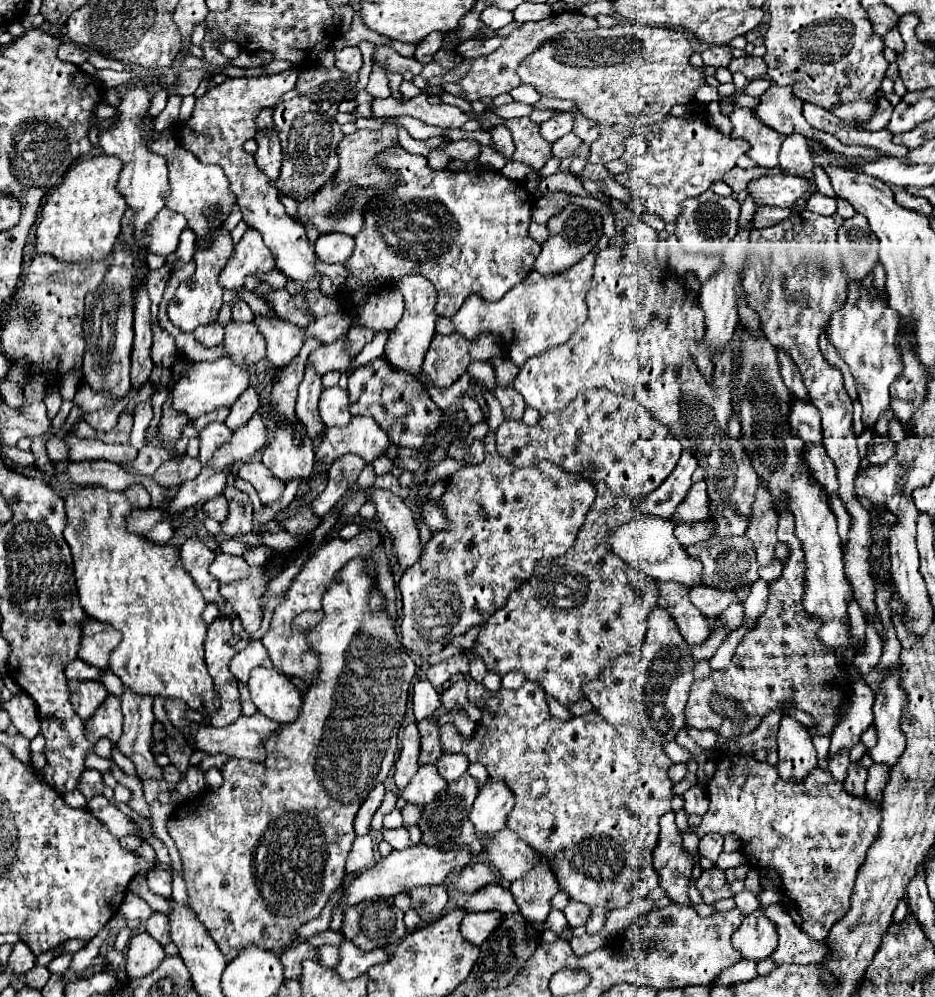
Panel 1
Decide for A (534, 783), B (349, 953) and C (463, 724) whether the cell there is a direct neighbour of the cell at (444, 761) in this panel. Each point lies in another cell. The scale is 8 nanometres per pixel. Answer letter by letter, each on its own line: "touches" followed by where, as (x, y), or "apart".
A: touches (458, 752)
B: apart
C: apart

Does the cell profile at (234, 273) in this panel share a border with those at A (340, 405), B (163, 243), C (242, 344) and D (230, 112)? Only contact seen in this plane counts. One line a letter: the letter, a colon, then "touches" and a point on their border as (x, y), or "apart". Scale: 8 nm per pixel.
A: apart
B: apart
C: apart
D: touches (265, 244)

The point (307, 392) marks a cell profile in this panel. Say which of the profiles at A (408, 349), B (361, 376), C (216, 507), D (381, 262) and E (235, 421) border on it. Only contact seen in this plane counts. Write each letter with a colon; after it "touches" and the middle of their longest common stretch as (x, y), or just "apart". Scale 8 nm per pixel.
A: apart
B: apart
C: apart
D: apart
E: apart

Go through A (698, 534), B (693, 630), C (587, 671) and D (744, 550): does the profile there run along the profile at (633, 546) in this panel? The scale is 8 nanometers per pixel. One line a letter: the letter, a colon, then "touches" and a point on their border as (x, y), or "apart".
A: touches (677, 538)
B: touches (675, 581)
C: touches (620, 557)
D: touches (698, 560)

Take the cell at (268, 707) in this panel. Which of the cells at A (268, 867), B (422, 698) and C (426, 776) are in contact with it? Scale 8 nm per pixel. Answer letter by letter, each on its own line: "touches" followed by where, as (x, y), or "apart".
A: touches (298, 713)
B: apart
C: apart

